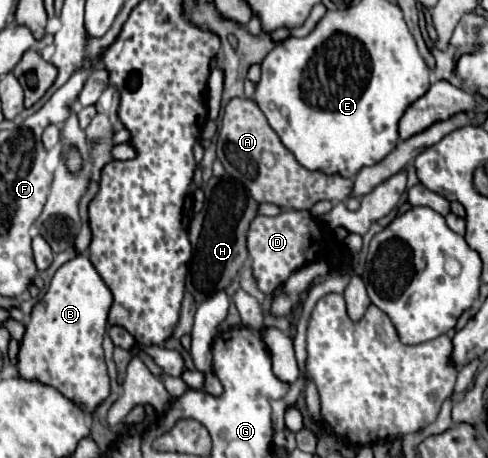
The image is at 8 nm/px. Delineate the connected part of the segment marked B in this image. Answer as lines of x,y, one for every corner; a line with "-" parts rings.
76,255
54,273
44,301
44,309
32,309
30,323
20,341
16,361
18,377
58,389
90,415
110,395
102,339
112,307
112,293
96,273
88,255

